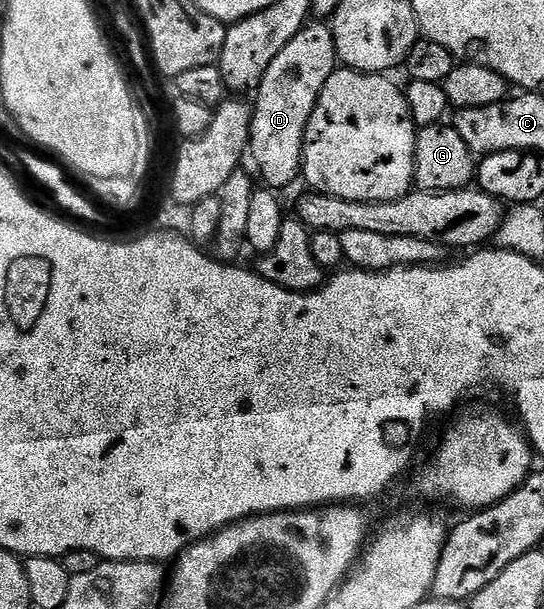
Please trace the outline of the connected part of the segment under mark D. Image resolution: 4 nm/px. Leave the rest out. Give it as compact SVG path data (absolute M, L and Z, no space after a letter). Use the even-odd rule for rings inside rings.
M320 20L302 27L298 36L294 36L294 40L290 40L290 44L286 44L286 48L278 52L278 56L274 56L270 68L266 68L266 76L262 76L260 85L254 91L256 102L254 101L252 106L252 140L250 143L250 158L256 161L256 166L260 169L261 176L264 177L265 187L288 186L295 178L301 177L306 124L314 112L316 101L326 80L330 80L330 76L337 68L338 59L332 27Z

